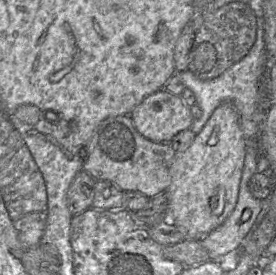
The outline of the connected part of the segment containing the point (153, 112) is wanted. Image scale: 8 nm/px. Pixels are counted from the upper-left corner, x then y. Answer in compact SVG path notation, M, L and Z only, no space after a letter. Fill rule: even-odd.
M162 88L145 97L130 113L136 130L154 142L169 142L193 123L190 107L180 95Z

